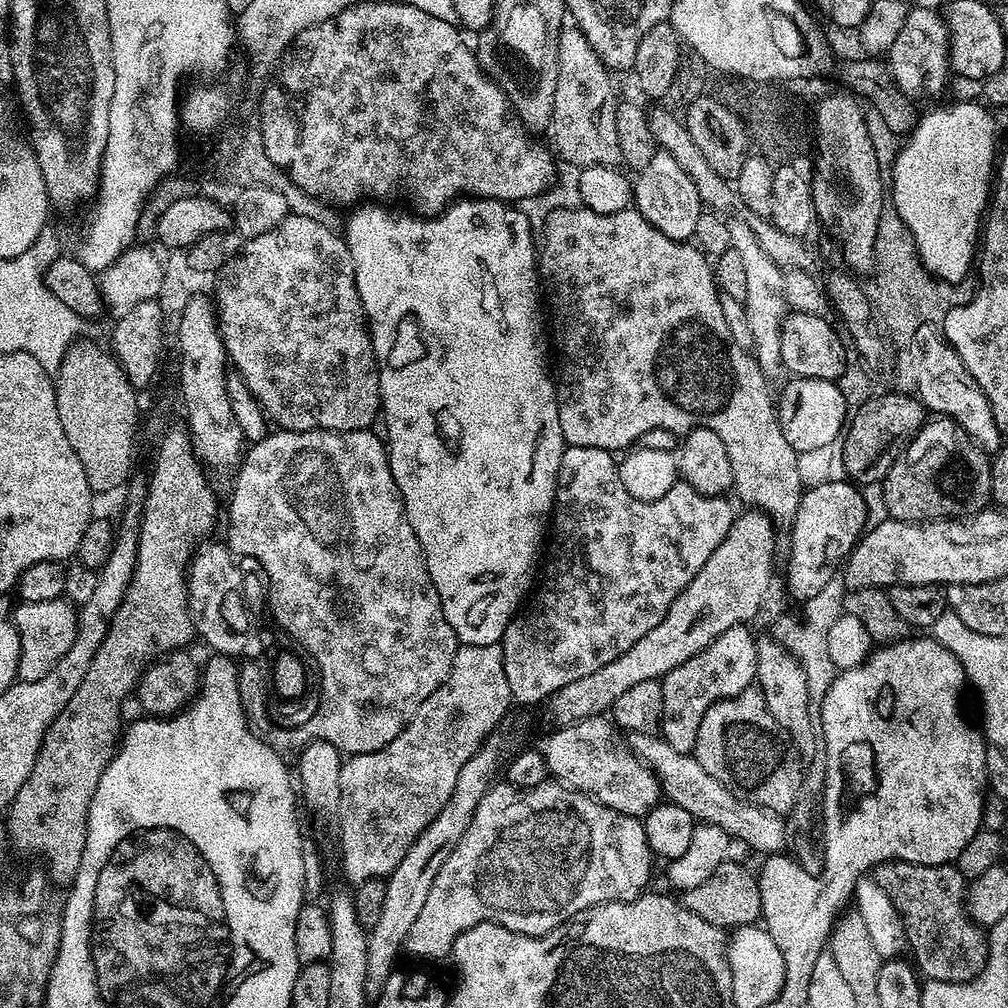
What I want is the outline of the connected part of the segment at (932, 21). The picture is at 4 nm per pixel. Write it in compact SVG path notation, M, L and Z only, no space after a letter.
M911 7L898 38L894 38L894 46L886 53L888 73L905 97L915 97L915 92L940 92L950 77L950 61L948 58L948 21L932 8Z

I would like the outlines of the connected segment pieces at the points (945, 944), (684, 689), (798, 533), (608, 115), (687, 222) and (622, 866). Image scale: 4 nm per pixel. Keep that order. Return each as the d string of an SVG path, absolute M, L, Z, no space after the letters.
M887 860L884 864L876 865L874 879L882 890L886 890L890 902L894 902L894 910L898 910L902 918L908 947L911 955L916 955L914 964L921 977L938 982L964 983L982 971L987 962L988 938L985 929L974 923L968 914L966 881L955 863L911 864L905 860Z
M741 626L726 630L706 650L694 654L690 662L682 662L660 681L662 686L662 722L659 735L674 750L691 753L696 747L698 726L702 714L719 700L742 694L742 690L753 687L756 679L756 641L751 627Z
M831 478L822 482L821 485L814 486L813 488L807 489L801 495L800 505L798 506L798 514L794 518L792 527L790 529L790 535L792 535L792 541L788 544L788 592L798 602L805 602L806 600L813 598L814 595L818 594L821 589L829 582L830 578L834 578L841 571L842 565L847 561L848 557L852 554L852 549L856 547L861 536L864 535L866 529L869 527L870 521L868 518L868 507L864 501L864 492L861 491L855 483L849 482L847 479Z
M568 26L558 38L558 86L554 86L554 110L552 111L551 147L561 161L573 164L576 170L586 166L616 166L621 163L618 150L618 122L616 121L616 88L612 85L613 73L602 62L602 58L590 46L579 28Z
M658 150L650 160L650 166L639 169L633 183L633 205L636 211L656 229L677 242L689 241L696 232L698 218L704 211L697 187L690 181L682 166L678 166L673 156Z
M507 782L493 783L487 794L478 802L474 810L474 818L470 818L470 826L466 826L466 834L462 834L462 842L454 846L454 850L442 862L442 870L438 870L438 878L434 878L434 886L430 886L430 894L426 898L422 911L410 926L410 934L404 939L404 948L416 956L444 956L452 951L452 944L462 932L470 930L470 926L479 924L500 924L511 932L521 932L523 936L545 936L564 924L571 916L576 916L582 910L592 908L595 904L609 904L612 900L637 900L645 895L648 878L652 872L654 857L646 842L643 823L635 816L627 816L616 812L604 804L599 804L587 792L574 792L559 782L545 782L533 788L515 788Z

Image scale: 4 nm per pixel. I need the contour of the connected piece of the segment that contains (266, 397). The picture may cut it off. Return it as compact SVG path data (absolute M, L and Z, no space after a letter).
M289 214L268 233L245 239L239 252L224 263L216 277L214 289L216 322L220 326L220 337L228 351L231 367L240 373L244 385L254 394L265 416L277 429L286 432L362 432L368 430L381 415L380 375L376 369L376 355L372 349L372 337L368 335L368 321L364 318L364 307L358 294L354 262L350 258L348 243L339 231L331 232L320 220L312 216Z

